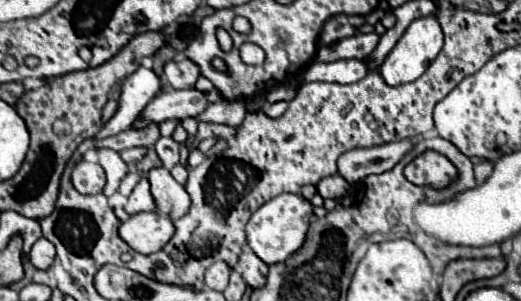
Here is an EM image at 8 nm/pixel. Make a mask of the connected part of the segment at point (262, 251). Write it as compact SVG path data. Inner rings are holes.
M280 194L274 200L266 202L262 208L258 208L248 220L246 224L248 244L254 250L254 254L266 264L284 262L302 246L312 220L316 220L316 216L312 214L312 204L308 200L304 200L300 194Z

